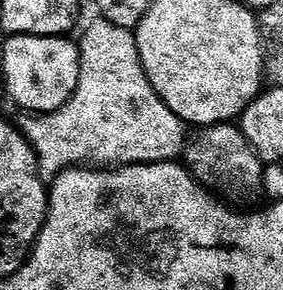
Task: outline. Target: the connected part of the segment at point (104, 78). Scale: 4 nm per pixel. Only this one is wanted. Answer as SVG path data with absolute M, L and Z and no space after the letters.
M97 17L95 21L96 22L90 23L89 26L85 28L84 39L79 39L78 42L80 48L80 79L78 80L78 88L74 92L72 99L70 99L65 106L58 108L54 112L28 116L25 117L25 122L22 122L24 135L28 137L28 143L34 148L36 158L40 161L40 173L45 176L55 176L64 170L73 168L119 168L122 166L137 166L138 164L170 162L179 159L186 150L186 137L184 138L186 123L178 116L174 116L174 112L170 112L170 108L166 108L166 104L158 96L158 92L154 92L154 88L150 84L150 80L142 68L142 60L138 52L135 33L126 28L118 28L118 24L110 24L101 17Z

